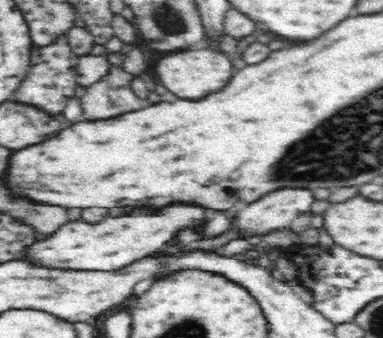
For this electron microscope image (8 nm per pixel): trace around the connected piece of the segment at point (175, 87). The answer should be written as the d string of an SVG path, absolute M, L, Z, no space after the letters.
M204 46L203 50L195 50L195 52L171 54L157 64L157 76L161 78L161 82L179 98L189 98L189 100L199 100L213 92L223 90L235 74L237 68L229 60L229 56Z

